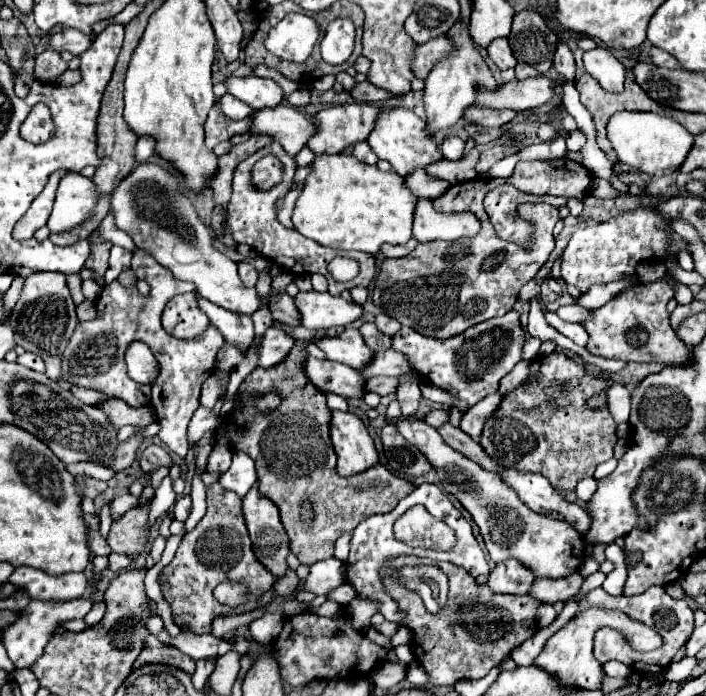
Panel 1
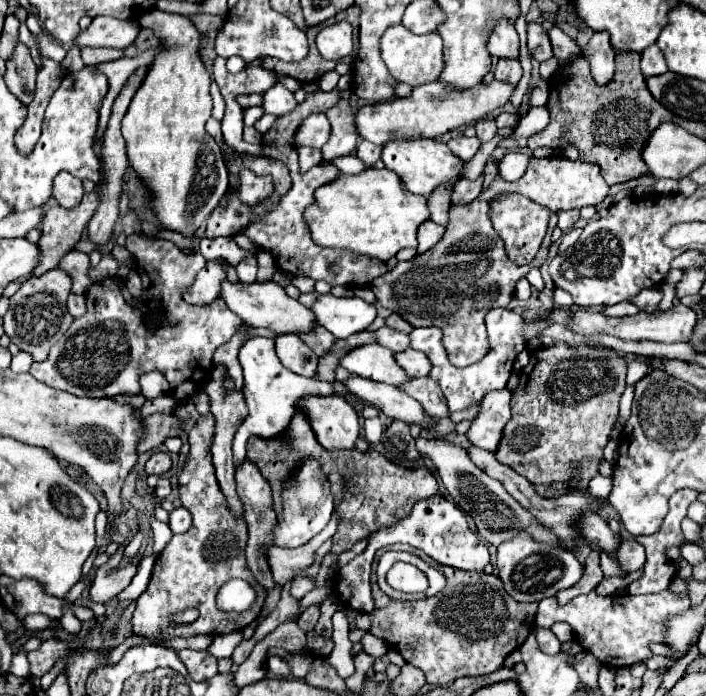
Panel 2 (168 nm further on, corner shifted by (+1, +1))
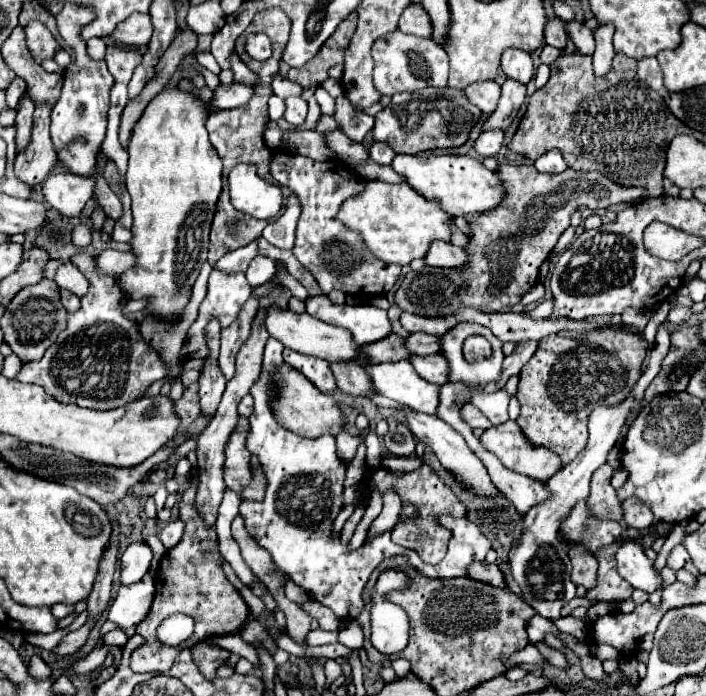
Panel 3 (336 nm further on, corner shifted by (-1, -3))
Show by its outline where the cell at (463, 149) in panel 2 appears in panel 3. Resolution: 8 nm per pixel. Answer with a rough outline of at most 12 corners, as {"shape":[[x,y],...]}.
{"shape":[[482,131],[474,141],[480,157],[494,157],[502,147],[504,131]]}

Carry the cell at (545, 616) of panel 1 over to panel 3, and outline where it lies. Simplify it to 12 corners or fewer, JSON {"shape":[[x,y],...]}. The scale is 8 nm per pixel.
{"shape":[[532,643],[510,659],[520,665],[544,665],[542,655]]}

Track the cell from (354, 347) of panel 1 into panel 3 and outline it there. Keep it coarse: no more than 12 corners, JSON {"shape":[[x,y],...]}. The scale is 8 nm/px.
{"shape":[[408,361],[366,367],[376,393],[434,415],[438,389]]}

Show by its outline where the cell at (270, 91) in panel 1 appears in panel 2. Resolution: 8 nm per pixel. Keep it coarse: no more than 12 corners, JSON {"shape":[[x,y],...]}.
{"shape":[[282,83],[264,93],[264,111],[286,115],[296,107]]}

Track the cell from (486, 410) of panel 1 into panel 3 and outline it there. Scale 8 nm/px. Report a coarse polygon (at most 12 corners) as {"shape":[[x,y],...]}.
{"shape":[[512,419],[486,429],[480,443],[502,465],[548,481],[560,457],[530,445]]}

